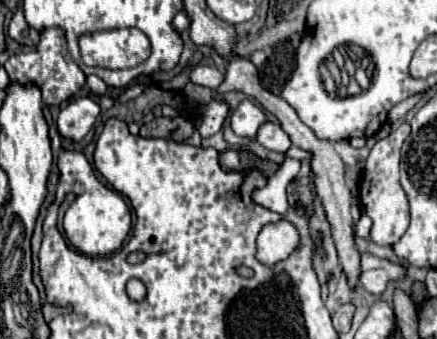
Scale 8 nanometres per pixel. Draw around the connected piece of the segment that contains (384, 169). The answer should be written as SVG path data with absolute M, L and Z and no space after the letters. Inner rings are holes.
M402 122L396 130L390 132L388 138L382 138L374 144L370 150L370 156L366 160L364 180L360 184L360 202L364 206L364 212L372 218L372 232L370 238L378 246L392 246L400 240L400 236L406 232L410 224L410 212L408 212L408 200L400 186L398 176L398 164L400 164L400 148L410 134L410 124Z

